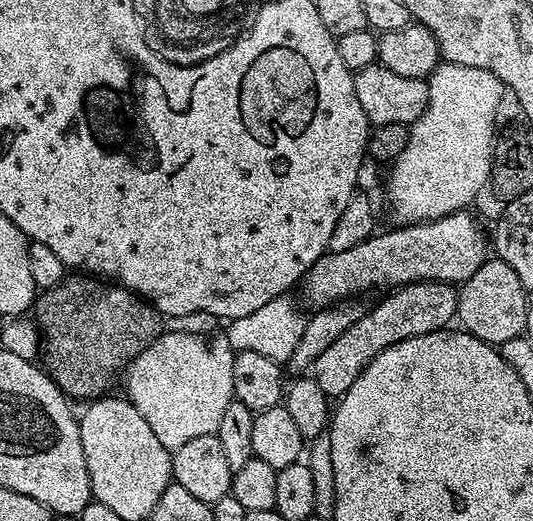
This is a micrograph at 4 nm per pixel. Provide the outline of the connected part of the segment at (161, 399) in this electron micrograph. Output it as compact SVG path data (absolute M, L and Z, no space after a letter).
M160 332L155 340L159 344L159 367L149 369L149 373L133 371L133 375L125 375L125 396L128 401L141 411L141 419L153 427L153 435L161 439L161 443L172 451L185 447L192 439L200 435L218 434L221 415L225 415L225 407L234 398L233 391L233 359L236 352L229 339L219 333L167 333Z

